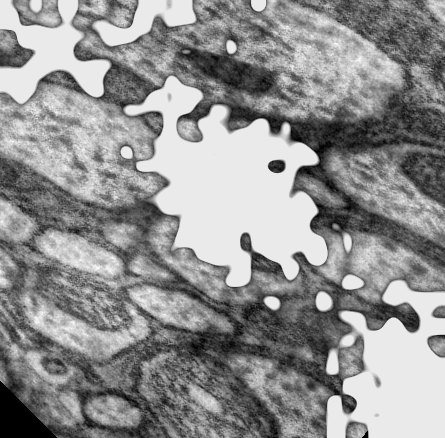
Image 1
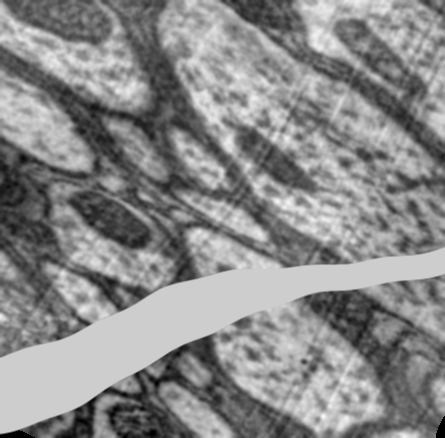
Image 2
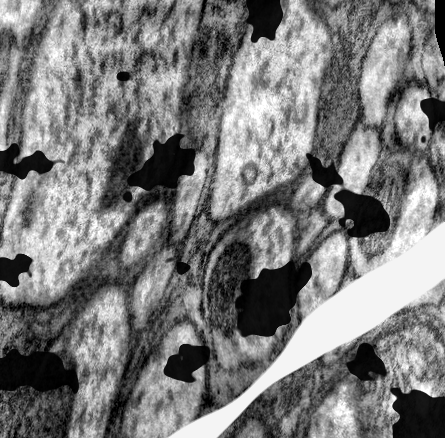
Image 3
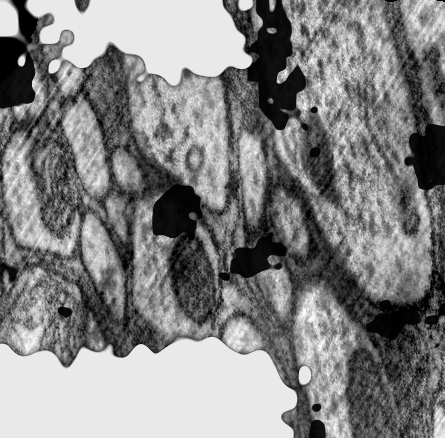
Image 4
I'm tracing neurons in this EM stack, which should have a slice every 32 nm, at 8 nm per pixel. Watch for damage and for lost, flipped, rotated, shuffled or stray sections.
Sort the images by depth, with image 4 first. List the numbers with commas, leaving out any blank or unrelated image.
4, 3, 2, 1

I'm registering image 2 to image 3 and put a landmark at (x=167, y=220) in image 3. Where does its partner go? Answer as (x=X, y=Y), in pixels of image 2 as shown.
(x=208, y=189)

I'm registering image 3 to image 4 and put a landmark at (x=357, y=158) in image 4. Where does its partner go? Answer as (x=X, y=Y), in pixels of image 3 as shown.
(x=83, y=161)

